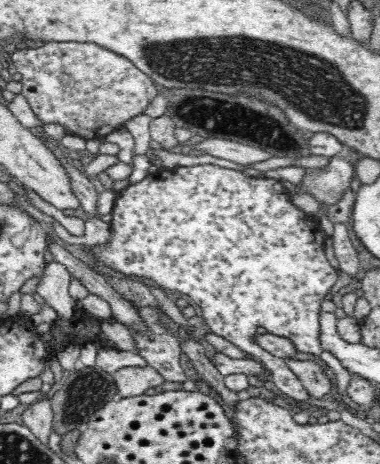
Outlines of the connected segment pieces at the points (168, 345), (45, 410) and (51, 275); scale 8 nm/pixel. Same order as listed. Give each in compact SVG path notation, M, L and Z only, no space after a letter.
M146 307L137 309L137 311L151 332L149 337L133 333L139 354L146 359L147 365L155 368L166 381L184 383L187 379L182 364L180 364L182 349L180 349L176 335L160 327L154 309Z
M42 396L22 412L24 426L34 433L41 443L48 445L48 436L53 431L53 410L49 396Z
M52 261L44 267L36 286L36 293L66 318L77 312L77 301L69 294L70 278L70 271L63 264Z

